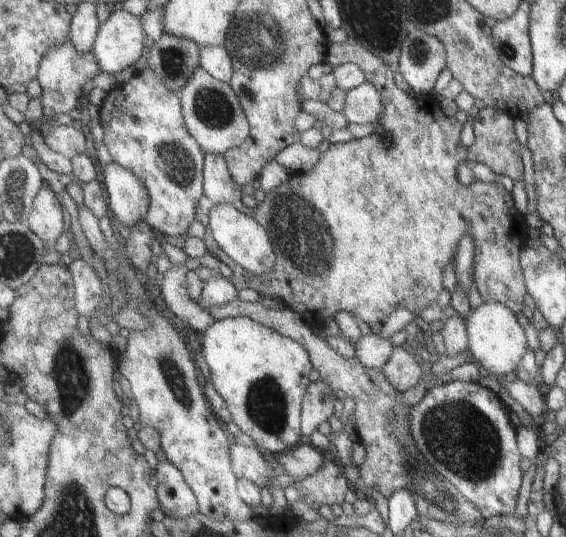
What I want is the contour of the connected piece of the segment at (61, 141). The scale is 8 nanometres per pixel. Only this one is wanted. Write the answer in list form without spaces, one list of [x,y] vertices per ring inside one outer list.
[[[76,126],[54,127],[50,133],[43,133],[42,136],[50,149],[71,160],[78,155],[89,155],[86,135]]]

